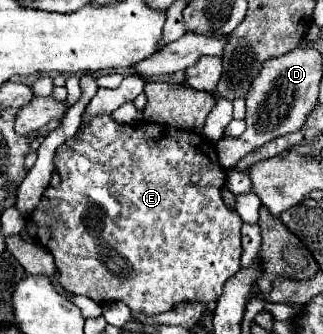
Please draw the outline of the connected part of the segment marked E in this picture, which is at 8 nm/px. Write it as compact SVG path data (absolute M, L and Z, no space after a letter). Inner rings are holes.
M93 115L85 129L75 133L71 139L67 139L63 145L57 147L55 153L55 169L61 177L59 187L47 187L39 205L35 211L31 211L29 219L37 225L37 239L55 259L55 267L59 271L61 285L75 295L87 295L97 303L107 303L107 301L121 301L125 303L131 311L139 311L145 315L159 315L165 311L171 311L177 303L185 301L201 301L201 303L211 303L217 301L217 297L223 293L225 283L241 269L241 217L237 211L229 211L221 199L221 189L225 185L227 173L219 163L215 145L201 137L199 133L185 131L185 129L173 129L167 125L159 123L135 123L135 125L121 125L117 123L111 115ZM193 173L201 173L199 183L191 183Z

